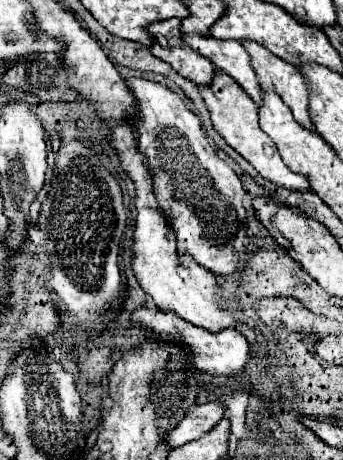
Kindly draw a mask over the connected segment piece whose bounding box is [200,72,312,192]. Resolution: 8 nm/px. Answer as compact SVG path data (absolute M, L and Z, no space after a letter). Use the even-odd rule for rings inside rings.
M216 72L212 84L202 86L200 94L206 100L206 106L210 110L216 132L220 136L224 136L224 140L238 154L242 154L266 180L274 182L276 186L288 188L288 190L298 190L298 192L312 190L312 188L308 188L308 178L304 178L304 174L296 174L296 172L288 170L288 166L284 166L284 160L278 156L280 152L276 150L276 144L258 126L258 106L252 102L252 98L248 98L248 94L244 94L242 86L238 86L238 82L234 78L230 78L224 72Z

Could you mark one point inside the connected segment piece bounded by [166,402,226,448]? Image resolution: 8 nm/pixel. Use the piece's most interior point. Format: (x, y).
(204, 416)

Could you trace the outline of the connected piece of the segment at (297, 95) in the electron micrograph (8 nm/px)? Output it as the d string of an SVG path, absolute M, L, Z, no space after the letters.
M244 42L244 48L252 58L252 68L262 90L276 92L292 110L296 122L300 122L306 130L316 132L314 122L308 114L308 84L304 82L300 70L270 54L256 42Z

